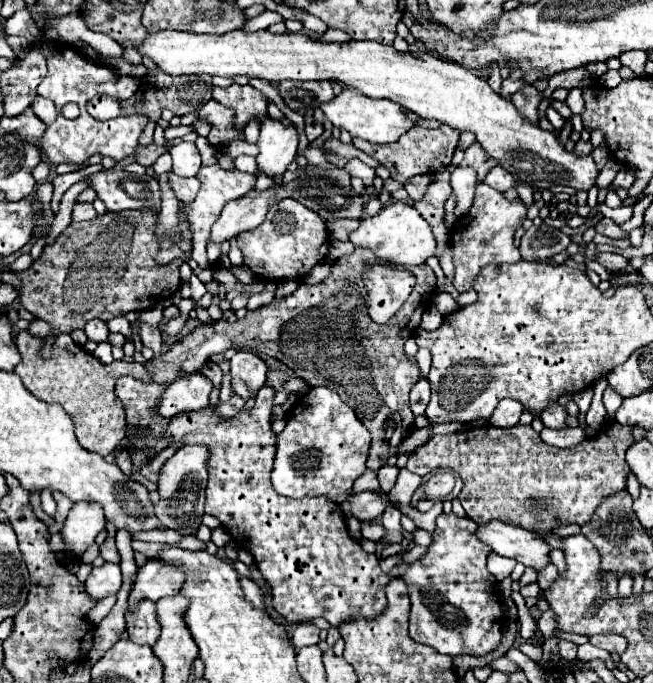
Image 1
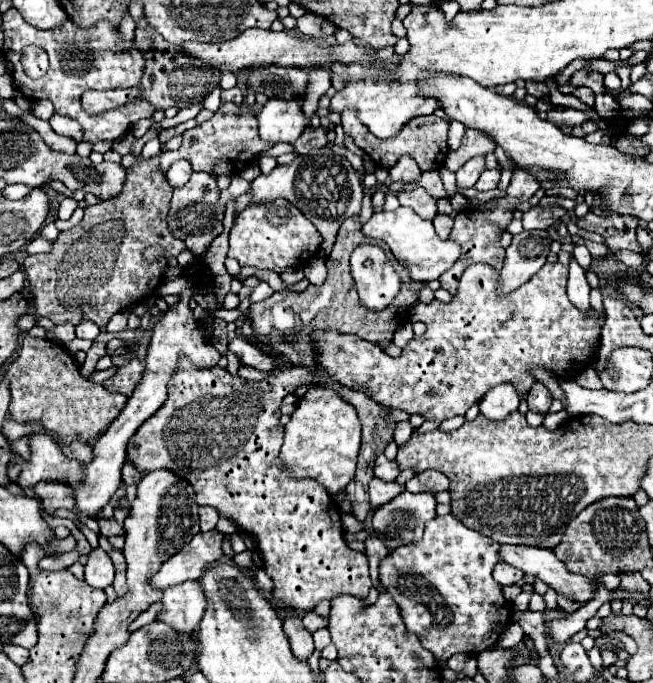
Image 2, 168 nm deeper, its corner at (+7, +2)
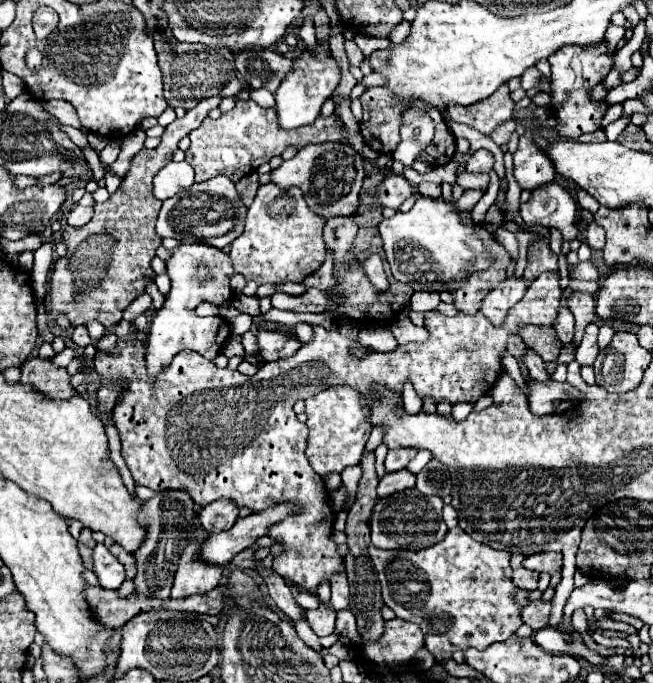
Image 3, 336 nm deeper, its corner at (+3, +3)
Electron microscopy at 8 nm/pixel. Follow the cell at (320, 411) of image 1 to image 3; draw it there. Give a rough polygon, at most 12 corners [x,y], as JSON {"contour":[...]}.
{"contour":[[348,386],[306,400],[312,468],[356,466],[370,408]]}

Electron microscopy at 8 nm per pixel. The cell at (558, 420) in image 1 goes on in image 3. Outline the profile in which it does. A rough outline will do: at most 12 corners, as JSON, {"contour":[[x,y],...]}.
{"contour":[[534,350],[526,354],[526,368],[534,382],[548,382],[546,364]]}

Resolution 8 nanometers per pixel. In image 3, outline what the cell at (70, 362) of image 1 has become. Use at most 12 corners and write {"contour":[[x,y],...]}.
{"contour":[[30,356],[22,384],[50,400],[76,396],[66,368]]}

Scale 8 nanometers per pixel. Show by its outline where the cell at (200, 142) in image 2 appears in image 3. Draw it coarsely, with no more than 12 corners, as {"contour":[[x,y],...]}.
{"contour":[[240,100],[190,132],[195,182],[238,182],[288,146],[338,142],[334,116],[280,130]]}

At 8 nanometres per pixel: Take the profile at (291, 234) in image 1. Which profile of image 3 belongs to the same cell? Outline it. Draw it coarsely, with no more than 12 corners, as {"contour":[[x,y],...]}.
{"contour":[[264,184],[232,266],[256,284],[300,282],[326,252],[298,188]]}

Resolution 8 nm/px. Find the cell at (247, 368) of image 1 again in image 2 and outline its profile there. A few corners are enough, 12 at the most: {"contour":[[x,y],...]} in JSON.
{"contour":[[236,337],[230,345],[242,365],[270,373],[276,361],[252,345]]}

